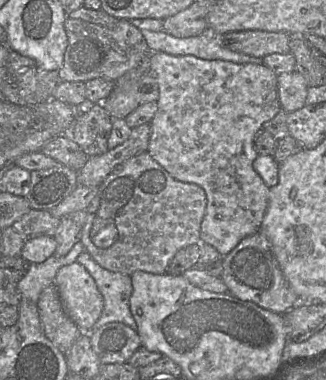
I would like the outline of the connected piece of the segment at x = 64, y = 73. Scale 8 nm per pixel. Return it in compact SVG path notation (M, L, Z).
M67 17L65 31L68 45L63 65L58 71L60 81L87 82L95 78L117 80L149 55L149 47L141 30L128 19L120 19L114 26L103 26Z

